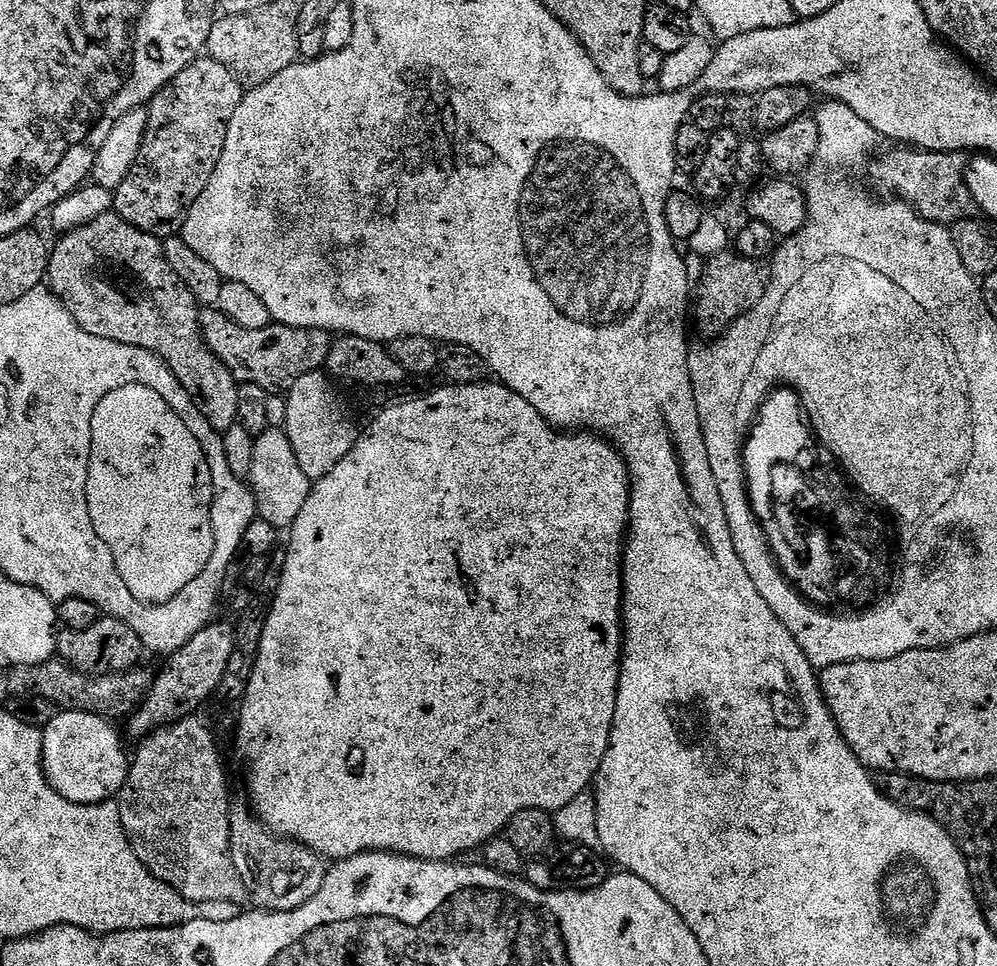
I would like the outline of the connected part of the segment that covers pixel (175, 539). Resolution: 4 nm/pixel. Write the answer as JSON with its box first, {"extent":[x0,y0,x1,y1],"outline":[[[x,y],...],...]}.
{"extent":[86,385,214,604],"outline":[[[128,385],[122,386],[124,396],[120,400],[112,400],[112,404],[99,404],[97,408],[108,408],[108,412],[100,412],[100,416],[94,416],[92,419],[92,453],[88,463],[88,481],[86,482],[86,502],[90,512],[116,512],[116,554],[114,566],[126,582],[126,590],[134,594],[136,600],[143,604],[165,604],[170,602],[186,586],[193,582],[202,570],[206,569],[211,555],[214,553],[214,530],[211,529],[211,502],[212,502],[212,484],[210,468],[207,466],[207,458],[199,442],[190,434],[190,430],[183,425],[182,419],[178,414],[174,414],[168,408],[166,402],[154,392],[153,389],[147,389],[146,386]]]}

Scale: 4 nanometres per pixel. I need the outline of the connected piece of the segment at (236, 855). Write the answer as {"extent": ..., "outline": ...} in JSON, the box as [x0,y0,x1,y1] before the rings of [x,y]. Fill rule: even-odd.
{"extent":[230,803,326,912],"outline":[[[233,803],[230,807],[230,846],[234,866],[238,874],[242,874],[242,882],[248,891],[248,900],[256,903],[253,905],[257,909],[265,912],[289,912],[310,902],[310,898],[322,890],[326,871],[322,857],[303,844],[265,830],[259,816],[247,803]]]}

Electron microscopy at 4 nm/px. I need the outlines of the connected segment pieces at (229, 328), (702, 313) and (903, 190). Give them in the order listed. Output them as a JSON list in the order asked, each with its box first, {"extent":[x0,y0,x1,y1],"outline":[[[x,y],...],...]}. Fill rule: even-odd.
[{"extent":[200,306,333,394],"outline":[[[215,306],[200,308],[200,332],[208,349],[232,371],[236,381],[262,386],[269,394],[287,393],[298,378],[323,369],[333,341],[329,333],[317,328],[295,328],[275,322],[262,330],[246,330]]]},{"extent":[694,250,766,338],"outline":[[[732,250],[707,257],[705,264],[708,265],[700,276],[700,285],[694,288],[694,308],[696,304],[696,328],[706,336],[704,338],[708,338],[729,329],[760,301],[764,293],[766,272],[760,269],[763,267],[757,261],[748,260]]]},{"extent":[868,149,981,226],"outline":[[[897,149],[869,163],[870,166],[873,162],[868,170],[870,180],[874,187],[884,191],[881,193],[894,193],[897,199],[913,205],[920,216],[935,224],[951,226],[958,221],[977,219],[981,215],[963,178],[964,158],[961,153]]]}]

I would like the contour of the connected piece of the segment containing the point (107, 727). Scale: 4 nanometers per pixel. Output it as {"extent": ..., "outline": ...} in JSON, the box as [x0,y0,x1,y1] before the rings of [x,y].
{"extent":[42,711,130,804],"outline":[[[57,711],[57,714],[42,731],[44,733],[44,776],[48,785],[62,798],[75,804],[101,804],[119,797],[124,783],[128,781],[130,752],[124,749],[120,736],[116,733],[117,725],[104,719],[103,716],[85,712]]]}

